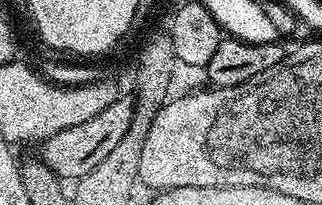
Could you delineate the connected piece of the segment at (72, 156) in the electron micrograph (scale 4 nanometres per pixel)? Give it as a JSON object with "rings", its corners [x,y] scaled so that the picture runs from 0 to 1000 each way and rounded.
{"rings":[[[363,473],[351,502],[329,512],[317,551],[280,571],[280,590],[255,590],[255,610],[227,610],[189,644],[168,649],[121,702],[118,776],[165,834],[189,883],[233,883],[280,844],[342,741],[391,668],[391,629],[404,629],[416,571],[416,502],[407,478]]]}

